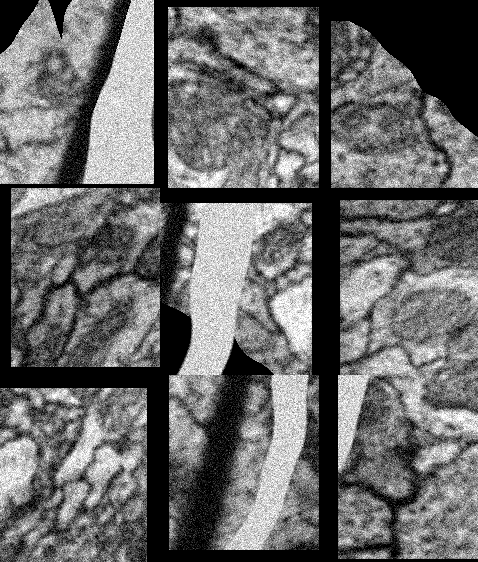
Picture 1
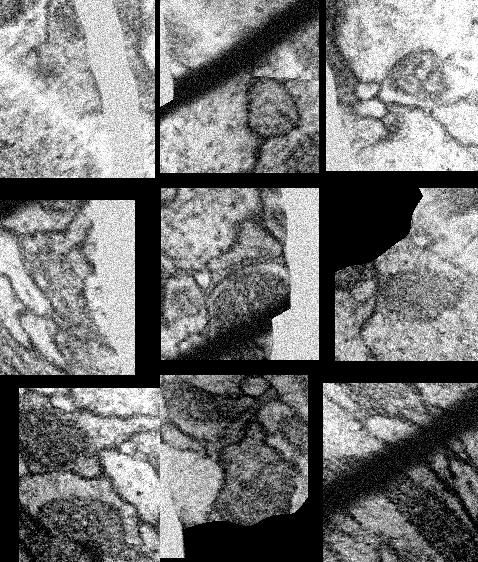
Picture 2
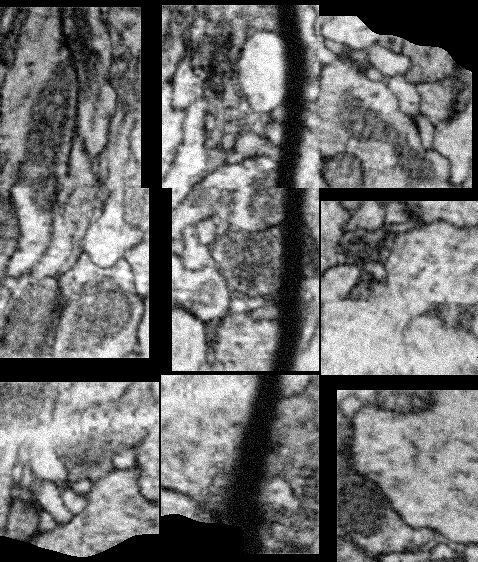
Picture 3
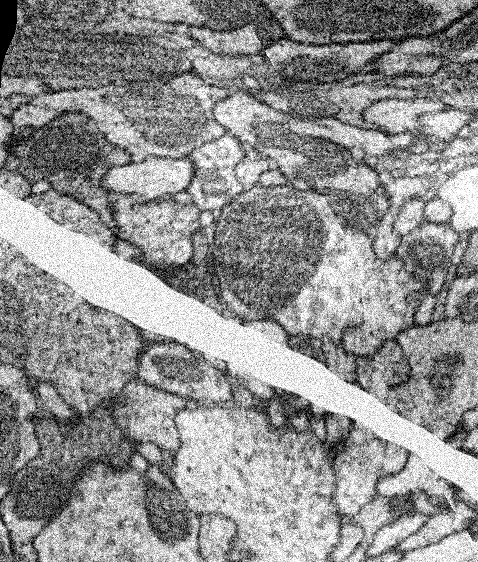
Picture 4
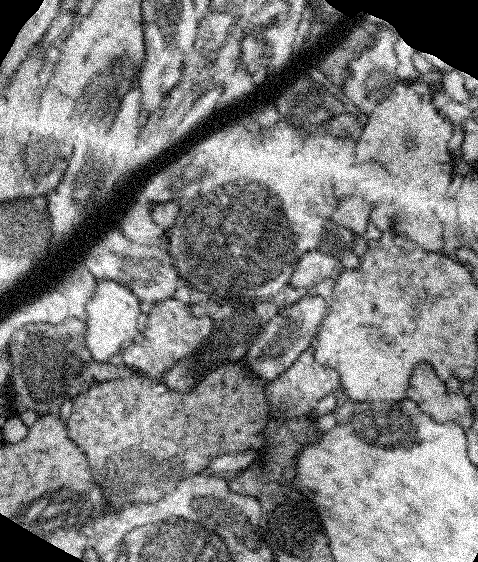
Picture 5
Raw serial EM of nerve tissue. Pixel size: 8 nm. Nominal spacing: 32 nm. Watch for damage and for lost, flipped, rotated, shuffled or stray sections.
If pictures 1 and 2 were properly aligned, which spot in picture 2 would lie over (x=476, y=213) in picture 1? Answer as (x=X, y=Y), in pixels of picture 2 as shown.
(x=36, y=413)

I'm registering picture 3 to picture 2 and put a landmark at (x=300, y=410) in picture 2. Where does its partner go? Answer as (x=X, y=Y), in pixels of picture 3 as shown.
(x=321, y=89)

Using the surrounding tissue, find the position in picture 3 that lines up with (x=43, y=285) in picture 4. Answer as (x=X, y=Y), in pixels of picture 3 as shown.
(x=222, y=439)

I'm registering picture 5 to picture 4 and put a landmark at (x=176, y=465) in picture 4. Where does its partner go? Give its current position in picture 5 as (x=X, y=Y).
(x=353, y=387)

